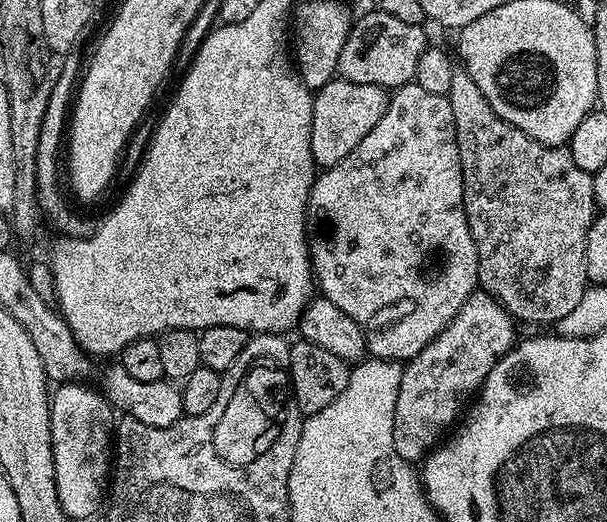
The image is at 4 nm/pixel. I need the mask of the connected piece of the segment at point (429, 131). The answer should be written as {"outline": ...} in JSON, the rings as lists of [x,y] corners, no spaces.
{"outline":[[[415,82],[403,84],[388,97],[386,114],[378,118],[378,126],[334,166],[323,169],[312,183],[306,205],[306,227],[308,229],[308,253],[312,256],[312,275],[319,295],[326,297],[342,314],[350,314],[354,322],[364,329],[366,352],[378,360],[398,360],[407,362],[424,349],[458,314],[471,292],[477,291],[478,254],[470,226],[464,213],[464,183],[462,182],[462,162],[458,158],[458,138],[454,130],[454,113],[450,110],[447,96],[430,94]]]}

